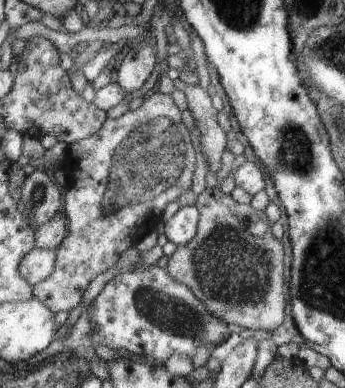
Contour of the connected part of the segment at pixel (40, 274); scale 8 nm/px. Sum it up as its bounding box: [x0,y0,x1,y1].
[19,247,57,286]

